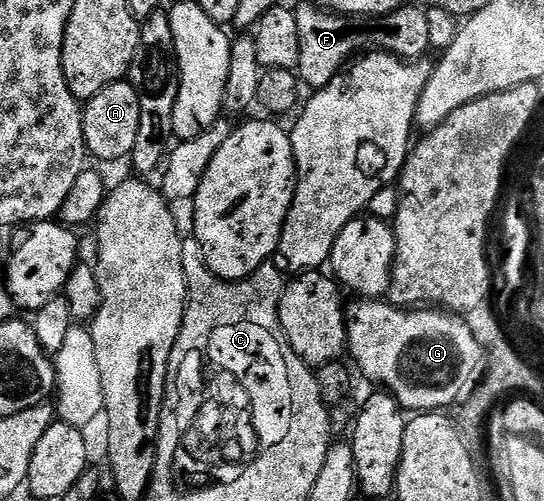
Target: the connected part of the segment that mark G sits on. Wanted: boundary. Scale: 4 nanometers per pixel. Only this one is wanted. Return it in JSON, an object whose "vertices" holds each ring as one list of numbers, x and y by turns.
{"vertices":[[356,299,353,305,349,304,346,309,346,324,348,326,348,343,347,352,352,353,352,357,356,360,355,368,364,372,364,377,368,381,373,381,373,386,379,387,381,390,391,393,401,409,412,415,422,413,430,413,433,411,444,411,449,407,455,406,461,401,465,401,470,394,476,390,480,380,484,378,486,372,486,350,480,344,480,340,474,335,474,331,469,327,467,320,463,316,457,315,451,311,445,311,439,307,401,307,393,305,384,299]]}

